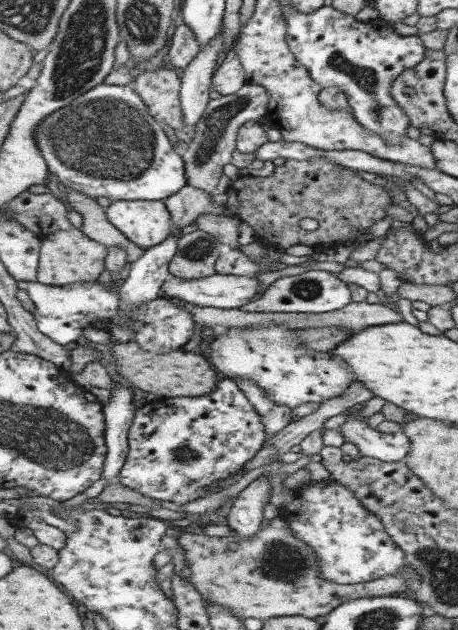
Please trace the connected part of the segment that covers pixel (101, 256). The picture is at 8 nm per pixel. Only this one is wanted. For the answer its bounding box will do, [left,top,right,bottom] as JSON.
[38,228,109,285]

